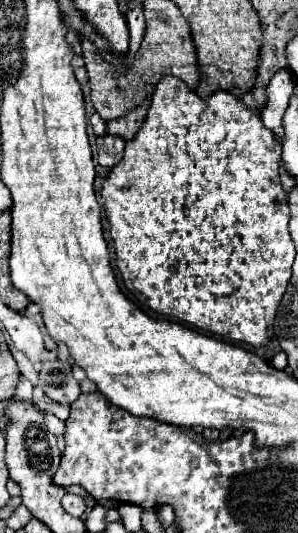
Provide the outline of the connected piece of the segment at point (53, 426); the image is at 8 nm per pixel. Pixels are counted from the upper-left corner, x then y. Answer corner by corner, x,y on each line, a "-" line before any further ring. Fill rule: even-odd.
47,413
45,424
49,432
55,434
55,436
65,436
65,422
61,422
57,416

